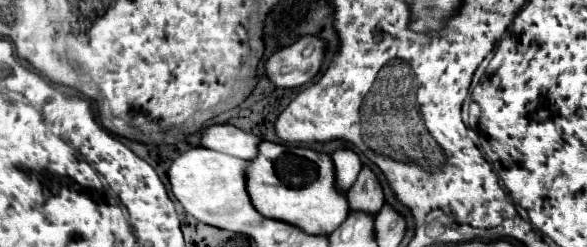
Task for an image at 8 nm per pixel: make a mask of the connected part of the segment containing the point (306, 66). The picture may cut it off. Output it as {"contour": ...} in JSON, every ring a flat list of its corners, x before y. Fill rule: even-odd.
{"contour":[[303,36,291,46,275,50,265,62,265,78,277,88,295,88,311,82,323,62,325,42,317,36]]}

